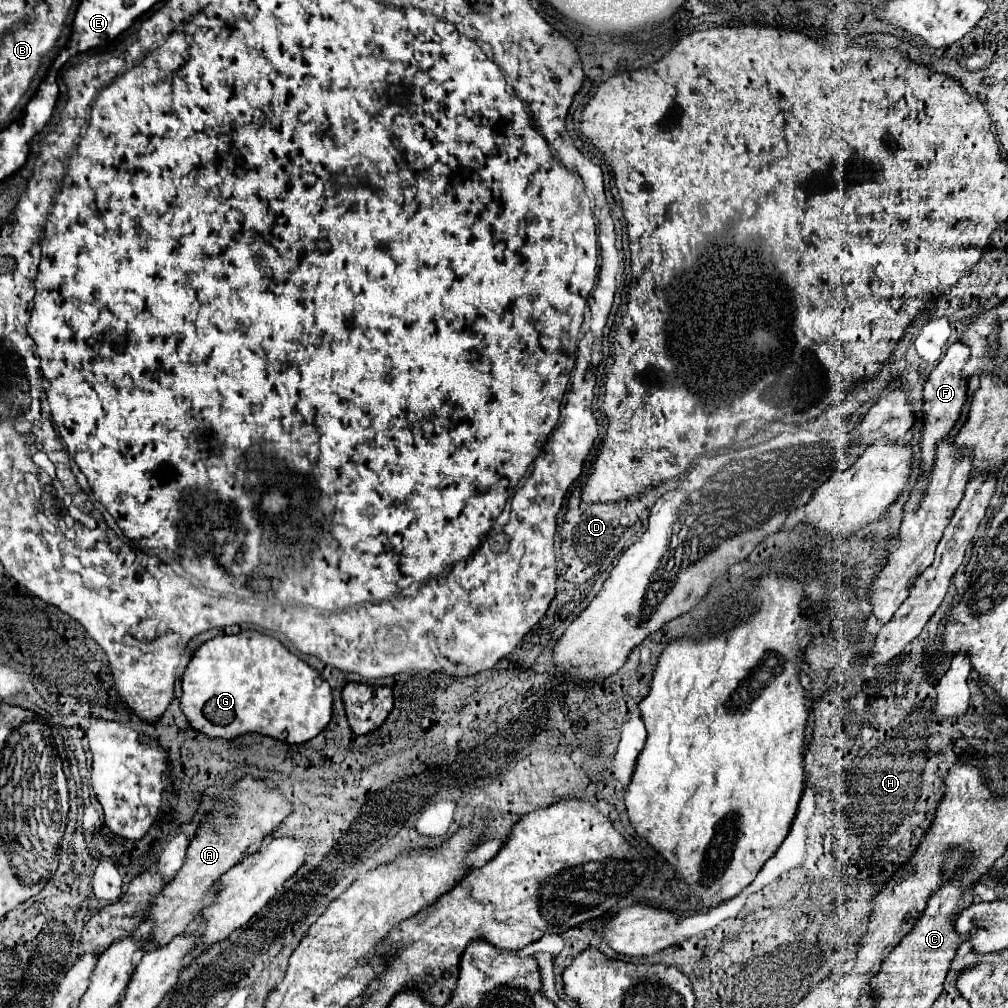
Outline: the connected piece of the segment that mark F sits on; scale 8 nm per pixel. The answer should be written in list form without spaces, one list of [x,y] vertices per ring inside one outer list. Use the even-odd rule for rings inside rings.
[[[955,342],[947,348],[947,354],[941,358],[941,362],[935,366],[935,370],[929,374],[925,388],[923,388],[923,418],[925,418],[925,428],[923,428],[923,438],[921,438],[921,464],[919,468],[931,468],[933,466],[933,456],[935,456],[935,444],[939,440],[943,440],[951,428],[955,426],[955,422],[961,416],[961,408],[967,404],[969,398],[969,384],[967,380],[961,376],[963,366],[969,362],[971,358],[971,350],[967,344],[963,342]]]

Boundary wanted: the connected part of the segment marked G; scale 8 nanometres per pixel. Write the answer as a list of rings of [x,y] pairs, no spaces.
[[[245,630],[235,636],[211,638],[195,652],[183,674],[181,710],[195,730],[213,738],[231,740],[247,732],[259,732],[289,744],[299,744],[315,738],[329,724],[333,694],[327,680],[313,666],[289,652],[277,638],[257,630]]]

